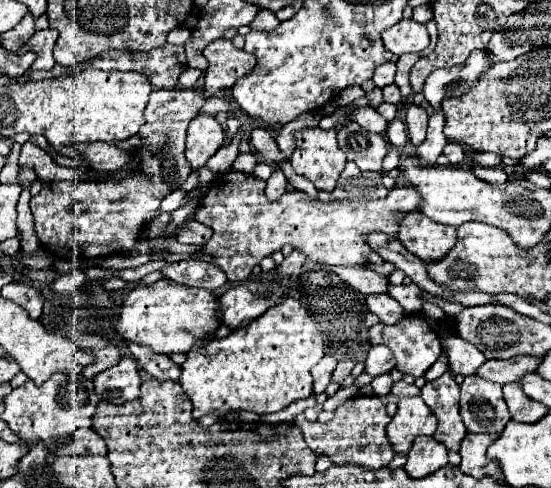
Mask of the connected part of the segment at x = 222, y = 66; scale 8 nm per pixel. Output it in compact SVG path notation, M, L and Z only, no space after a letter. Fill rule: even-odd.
M218 39L204 49L204 57L210 67L206 69L206 93L216 95L218 91L232 89L238 79L252 73L256 57L242 49L236 49L232 41Z

